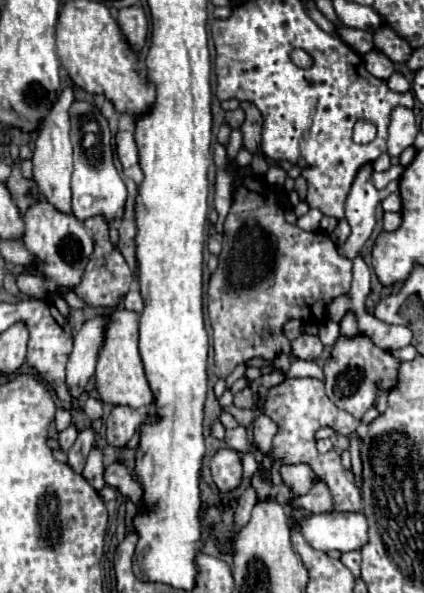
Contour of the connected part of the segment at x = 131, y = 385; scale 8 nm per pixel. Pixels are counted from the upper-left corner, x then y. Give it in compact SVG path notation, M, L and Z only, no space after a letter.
M116 308L112 312L112 324L108 324L104 348L100 350L100 360L96 366L96 388L100 392L100 398L114 406L126 404L132 408L152 408L156 402L138 352L138 322L140 314L128 312L126 308Z

